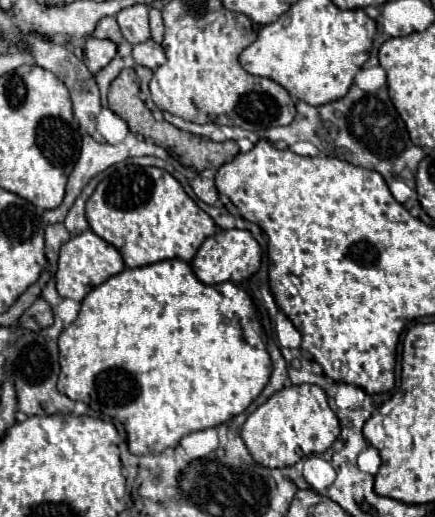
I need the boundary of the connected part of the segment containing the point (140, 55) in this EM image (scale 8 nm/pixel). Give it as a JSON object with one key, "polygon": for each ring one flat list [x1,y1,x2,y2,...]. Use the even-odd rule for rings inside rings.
{"polygon":[[146,40,142,44,134,46,134,60,140,66,146,66,150,70,156,70,158,66,162,66,166,62,166,54,162,50,160,44,156,44,154,40]]}

